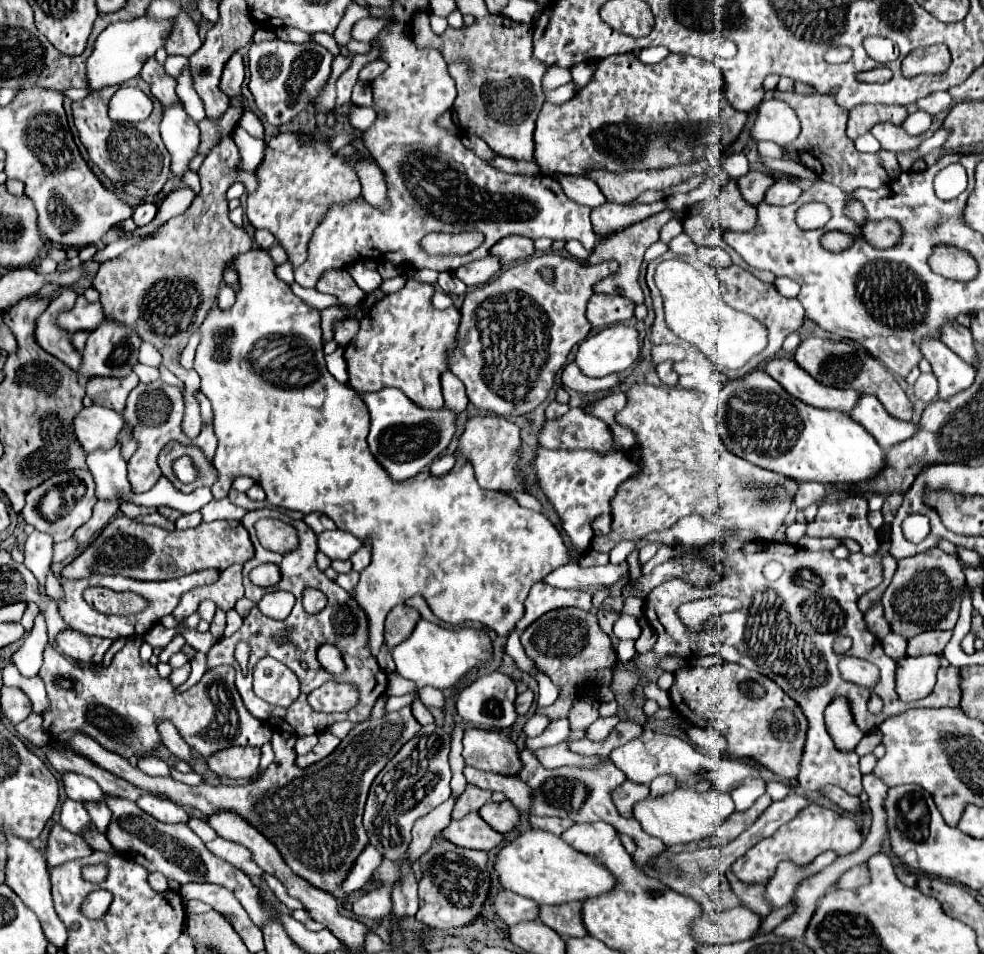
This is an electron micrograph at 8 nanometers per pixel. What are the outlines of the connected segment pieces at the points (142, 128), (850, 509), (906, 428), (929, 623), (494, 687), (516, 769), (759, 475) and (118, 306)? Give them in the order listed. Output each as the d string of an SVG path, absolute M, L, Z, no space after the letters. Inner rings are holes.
M107 87L95 91L93 95L87 95L83 101L73 101L72 115L75 119L75 127L79 131L79 139L85 145L89 159L105 173L105 177L115 187L119 187L121 193L139 201L153 201L161 193L163 185L167 183L167 175L171 173L169 151L163 145L159 135L159 123L163 117L161 103L157 103L157 99L153 101L153 113L143 123L123 125L123 123L109 121L107 103L111 93L113 87ZM145 135L151 143L145 143Z
M849 497L841 503L821 503L815 519L807 525L809 537L855 539L865 555L877 555L877 531L867 523L867 499Z
M861 395L861 403L853 409L851 419L863 425L877 439L877 443L885 447L885 451L905 439L911 439L919 431L919 423L891 417L873 395Z
M931 549L907 559L901 559L897 571L883 593L885 619L891 625L891 631L901 635L903 639L911 639L921 631L933 629L953 629L959 619L961 593L965 587L965 573L957 557Z
M495 671L489 675L479 677L475 683L465 687L457 701L457 713L463 717L463 721L483 727L483 729L507 729L517 721L515 711L515 697L517 697L517 685L511 677Z
M467 729L463 737L465 765L501 775L519 775L523 761L517 745L503 731Z
M633 385L627 391L629 403L617 413L617 423L627 425L637 435L637 445L633 447L633 461L641 465L641 473L637 479L627 479L617 491L617 499L613 499L613 531L607 537L594 537L591 548L595 551L609 553L615 543L621 541L639 541L647 533L660 532L671 528L685 515L701 515L713 525L719 527L739 527L751 529L759 539L773 539L777 529L783 523L783 517L791 509L793 497L797 493L799 483L793 479L785 479L779 473L765 471L745 459L733 455L719 437L709 437L695 425L693 409L699 409L699 395L695 391L687 391L681 387L653 387L653 385Z
M223 137L203 159L197 175L201 177L201 195L195 197L191 207L169 219L155 237L131 247L123 255L101 263L93 287L101 293L101 305L107 317L113 317L127 327L135 327L143 341L155 345L163 355L163 365L175 373L185 385L199 383L193 369L179 365L179 355L185 349L193 331L201 327L207 313L217 301L221 273L231 263L233 255L245 253L253 247L253 239L243 227L235 227L227 219L225 193L229 185L241 182L247 194L257 189L255 172L235 171L239 151L231 137Z

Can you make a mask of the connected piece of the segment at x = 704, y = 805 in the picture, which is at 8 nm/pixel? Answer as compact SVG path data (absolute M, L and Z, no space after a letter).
M677 787L669 795L657 799L647 797L641 803L637 803L635 819L649 835L659 837L665 845L675 845L675 843L691 843L691 841L713 837L717 827L725 823L725 819L729 819L733 811L735 807L729 795L721 795L717 791L697 793L697 791L689 791L687 787Z

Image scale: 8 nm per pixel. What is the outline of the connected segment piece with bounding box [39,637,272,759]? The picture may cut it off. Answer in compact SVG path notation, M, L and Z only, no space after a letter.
M143 637L127 639L125 647L115 653L109 667L73 663L47 643L39 677L45 681L51 709L43 711L43 731L51 735L59 735L63 731L83 731L101 747L125 759L133 755L137 759L153 755L153 731L157 731L161 721L171 721L185 743L205 759L235 745L261 748L270 742L271 727L245 711L235 687L235 671L231 667L213 667L199 683L179 693L169 679L159 677L157 667L141 661L141 641Z

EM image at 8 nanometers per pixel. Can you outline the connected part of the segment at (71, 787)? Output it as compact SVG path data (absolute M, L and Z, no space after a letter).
M65 773L63 775L65 791L75 801L105 801L103 789L93 783L93 779L77 775L77 773Z

